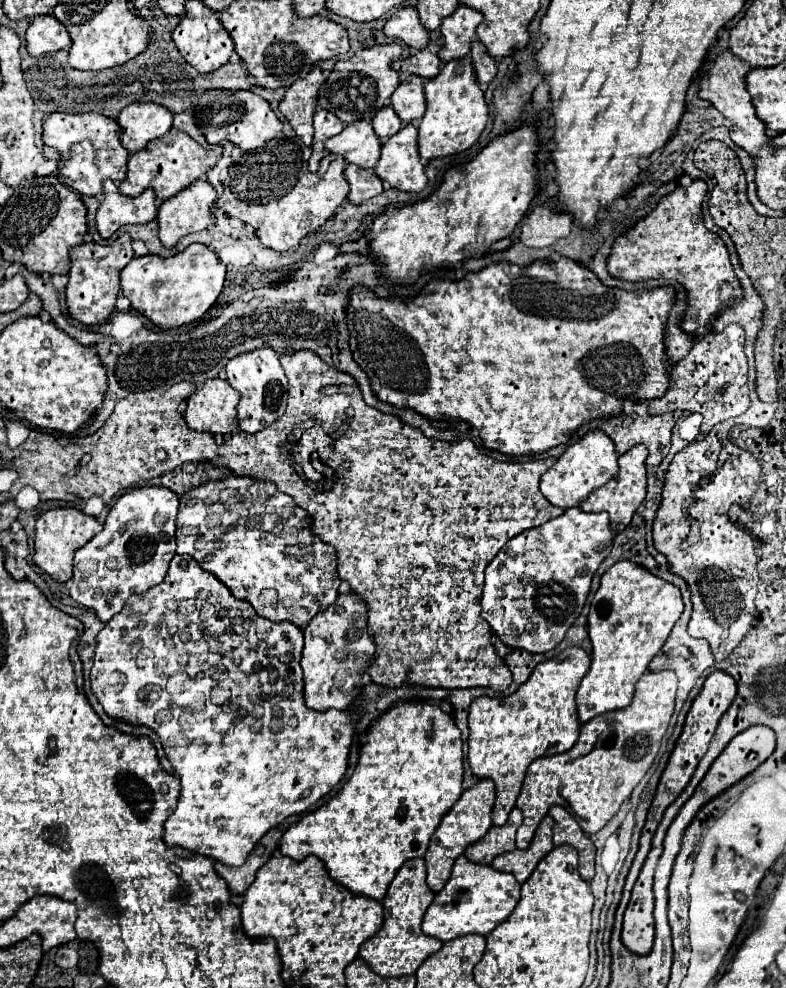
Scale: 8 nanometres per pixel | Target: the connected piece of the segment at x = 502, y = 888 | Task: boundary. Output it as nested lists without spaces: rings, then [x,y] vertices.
[[[461,856],[453,866],[447,884],[443,886],[441,892],[435,894],[431,906],[427,908],[421,928],[427,936],[433,936],[441,942],[465,934],[487,936],[501,922],[505,922],[507,916],[515,910],[519,902],[519,888],[521,884],[515,880],[513,874],[499,872],[491,866],[469,862],[465,856]]]

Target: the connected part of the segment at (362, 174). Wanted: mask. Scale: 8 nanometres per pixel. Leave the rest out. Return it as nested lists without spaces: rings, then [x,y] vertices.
[[[349,164],[345,168],[345,178],[351,186],[351,192],[349,192],[349,200],[353,204],[361,204],[373,196],[379,196],[383,192],[383,182],[381,178],[371,172],[371,170],[363,170],[359,166],[353,166]]]

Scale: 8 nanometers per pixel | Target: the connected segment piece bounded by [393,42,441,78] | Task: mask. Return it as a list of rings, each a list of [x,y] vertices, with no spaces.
[[[431,42],[427,48],[417,50],[409,58],[397,60],[393,64],[393,68],[397,72],[409,72],[409,74],[417,74],[417,76],[423,76],[423,78],[433,78],[441,70],[441,60],[437,56],[437,50],[439,50],[439,46]]]

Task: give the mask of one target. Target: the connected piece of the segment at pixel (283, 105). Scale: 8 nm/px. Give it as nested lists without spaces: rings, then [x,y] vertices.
[[[313,66],[311,72],[305,78],[295,80],[287,92],[285,98],[279,102],[281,114],[287,118],[295,134],[309,146],[313,140],[313,114],[317,106],[317,92],[321,84],[325,82],[325,76],[319,66]]]

